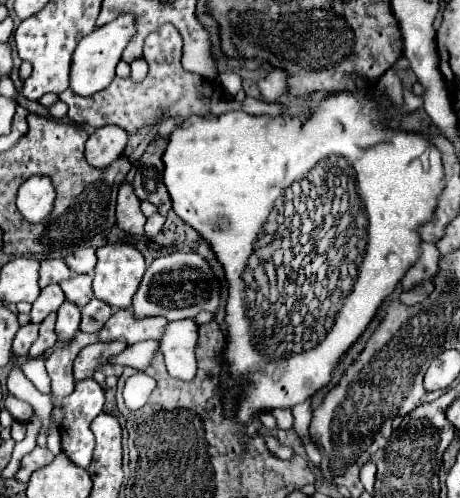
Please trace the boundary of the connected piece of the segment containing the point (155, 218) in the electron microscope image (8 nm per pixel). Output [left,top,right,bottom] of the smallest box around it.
[146,212,164,236]

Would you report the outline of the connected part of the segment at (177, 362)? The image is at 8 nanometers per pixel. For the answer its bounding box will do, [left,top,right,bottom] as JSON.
[158,320,198,380]

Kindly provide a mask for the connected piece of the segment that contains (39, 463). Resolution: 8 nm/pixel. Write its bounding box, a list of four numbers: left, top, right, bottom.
[16,446,54,482]

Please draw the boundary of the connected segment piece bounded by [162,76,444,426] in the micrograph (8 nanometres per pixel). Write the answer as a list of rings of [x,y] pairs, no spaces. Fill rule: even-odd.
[[[356,76],[356,78],[352,78],[352,80],[354,80],[354,84],[356,84],[356,90],[354,90],[354,92],[352,92],[352,90],[342,90],[342,92],[334,92],[334,94],[324,96],[322,102],[320,102],[320,106],[316,108],[316,112],[312,112],[312,114],[308,114],[308,116],[288,116],[288,114],[280,114],[280,116],[266,116],[266,114],[264,114],[264,116],[252,116],[252,114],[248,114],[248,112],[226,112],[226,114],[220,114],[220,116],[210,114],[210,116],[204,116],[204,118],[202,118],[202,116],[190,116],[190,118],[186,118],[180,126],[174,128],[174,132],[172,132],[170,138],[168,138],[168,148],[166,148],[164,156],[162,156],[164,166],[166,166],[166,168],[164,168],[164,184],[166,184],[166,188],[168,188],[170,198],[174,200],[174,208],[172,208],[172,210],[174,210],[188,226],[192,226],[192,228],[202,236],[202,240],[210,246],[210,250],[214,252],[216,260],[218,260],[218,262],[222,264],[222,268],[224,268],[224,276],[226,276],[226,282],[228,282],[228,304],[226,304],[226,316],[224,316],[224,322],[226,322],[226,326],[228,326],[228,342],[226,342],[226,346],[224,346],[222,358],[224,358],[224,362],[226,362],[226,366],[228,366],[230,376],[232,376],[234,380],[238,380],[240,386],[242,386],[242,396],[238,398],[238,404],[236,404],[236,422],[238,422],[238,424],[244,424],[244,426],[248,426],[248,424],[252,422],[252,418],[258,416],[260,412],[268,412],[268,410],[276,410],[276,408],[288,408],[288,410],[290,410],[290,408],[294,408],[296,404],[310,400],[316,392],[320,392],[326,384],[330,384],[332,374],[334,374],[334,370],[338,368],[340,360],[342,360],[344,354],[354,346],[354,342],[364,334],[364,330],[368,328],[368,324],[374,320],[374,316],[376,316],[378,308],[382,306],[384,298],[388,298],[388,296],[396,290],[396,286],[398,286],[398,282],[404,278],[406,270],[412,268],[412,266],[418,262],[418,258],[420,258],[420,244],[422,244],[420,234],[418,234],[418,228],[420,228],[424,222],[430,222],[430,220],[434,218],[434,210],[436,210],[436,206],[438,206],[438,196],[440,196],[442,190],[444,190],[442,152],[432,144],[432,148],[430,148],[430,170],[424,172],[418,158],[408,162],[408,152],[412,152],[410,146],[408,146],[408,150],[406,150],[406,148],[400,150],[400,144],[398,144],[398,142],[404,142],[404,140],[406,140],[408,144],[412,144],[412,140],[426,140],[426,138],[416,138],[416,136],[422,136],[422,134],[404,130],[402,126],[392,128],[392,126],[388,124],[390,120],[394,120],[394,114],[396,114],[396,112],[404,114],[404,112],[420,110],[420,108],[422,108],[422,96],[416,96],[412,90],[404,90],[404,92],[402,92],[402,104],[394,104],[394,102],[388,98],[386,92],[376,90],[376,86],[370,86],[370,84],[368,84],[366,80],[362,80],[360,76]],[[364,142],[378,142],[378,144],[364,148]]]

